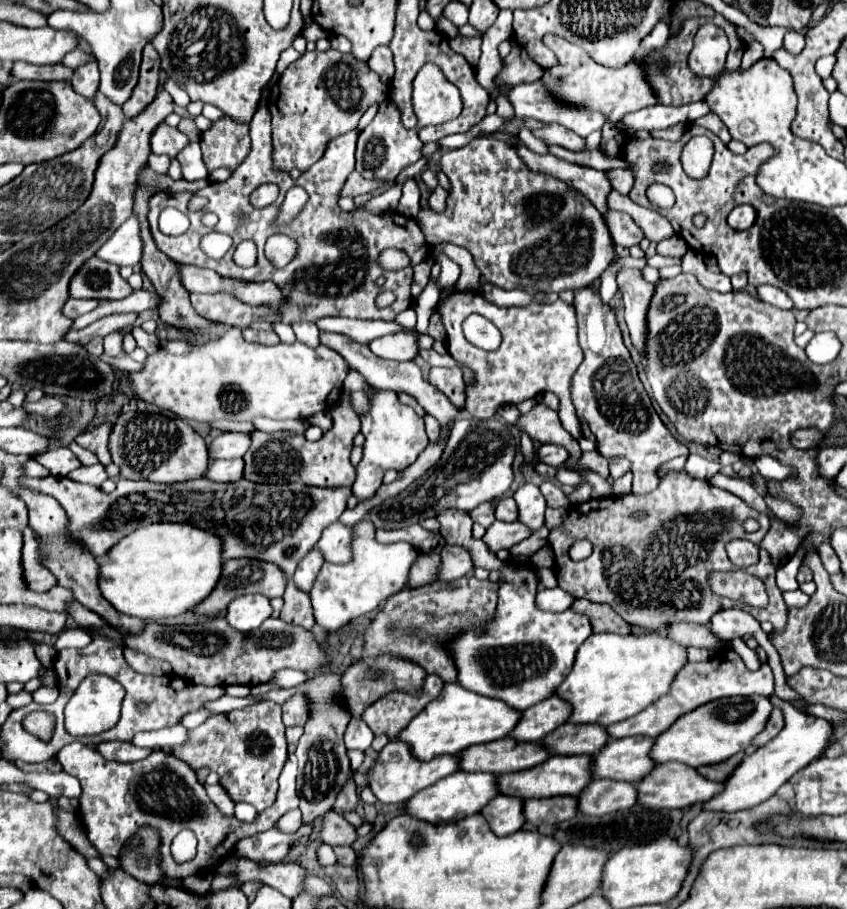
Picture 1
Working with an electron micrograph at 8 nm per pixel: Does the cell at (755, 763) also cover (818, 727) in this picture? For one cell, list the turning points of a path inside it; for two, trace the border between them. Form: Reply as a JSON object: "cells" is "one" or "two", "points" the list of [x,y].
{"cells":"one","points":[[761,764]]}

